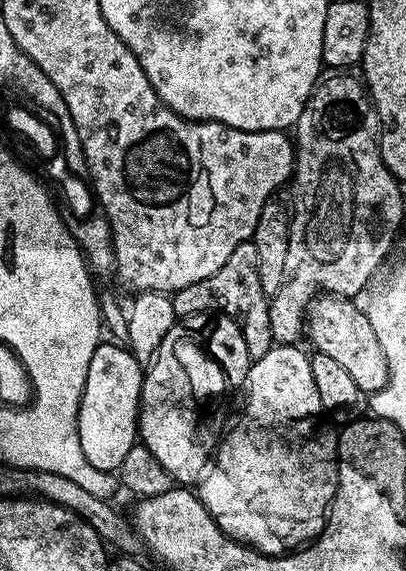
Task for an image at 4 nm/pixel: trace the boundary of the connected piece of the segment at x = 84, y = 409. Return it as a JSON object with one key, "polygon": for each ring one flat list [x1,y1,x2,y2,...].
{"polygon":[[102,341,94,349,90,359,89,370,86,373,86,384,82,399,79,401,79,442,86,459,99,470,117,472,126,454,138,441,141,385,144,382,143,364,133,356,125,346,118,346,108,341]]}

